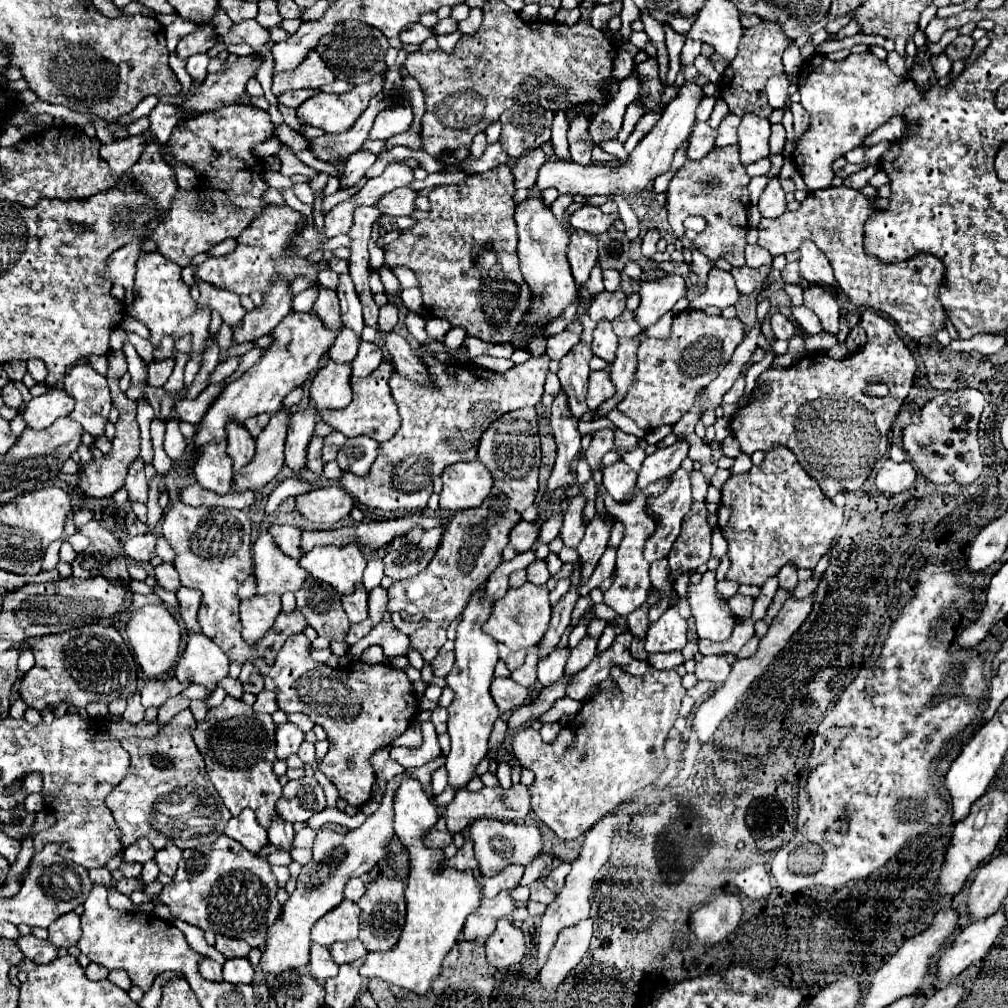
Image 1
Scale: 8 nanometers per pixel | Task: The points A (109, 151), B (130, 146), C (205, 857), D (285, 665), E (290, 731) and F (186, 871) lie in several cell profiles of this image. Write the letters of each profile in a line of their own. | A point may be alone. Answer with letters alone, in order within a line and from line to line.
A B
C F
D
E

